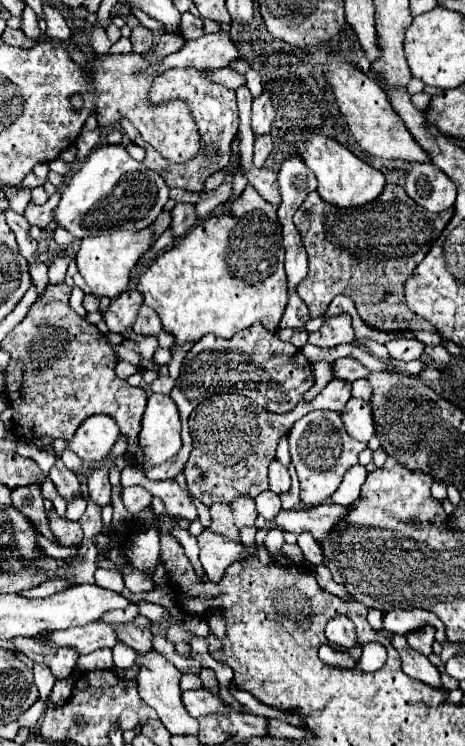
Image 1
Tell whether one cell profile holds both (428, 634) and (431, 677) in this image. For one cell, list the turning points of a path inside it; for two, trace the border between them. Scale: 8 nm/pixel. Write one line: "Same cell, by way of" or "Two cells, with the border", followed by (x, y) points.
Two cells, with the border (405, 636), (406, 641), (410, 644), (410, 647), (412, 649), (415, 649), (416, 651), (418, 651), (419, 654), (425, 655), (428, 658)

